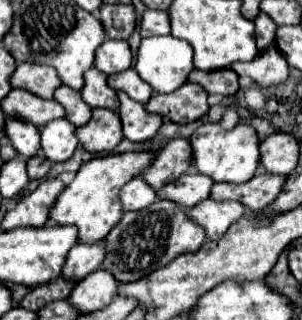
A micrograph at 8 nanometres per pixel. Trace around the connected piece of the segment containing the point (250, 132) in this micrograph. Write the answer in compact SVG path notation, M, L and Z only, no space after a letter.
M219 122L215 124L203 124L199 126L191 138L191 148L193 148L193 166L197 172L213 178L215 182L233 182L233 184L243 184L251 180L259 168L259 136L255 128L247 122L239 122L235 128L225 130Z

